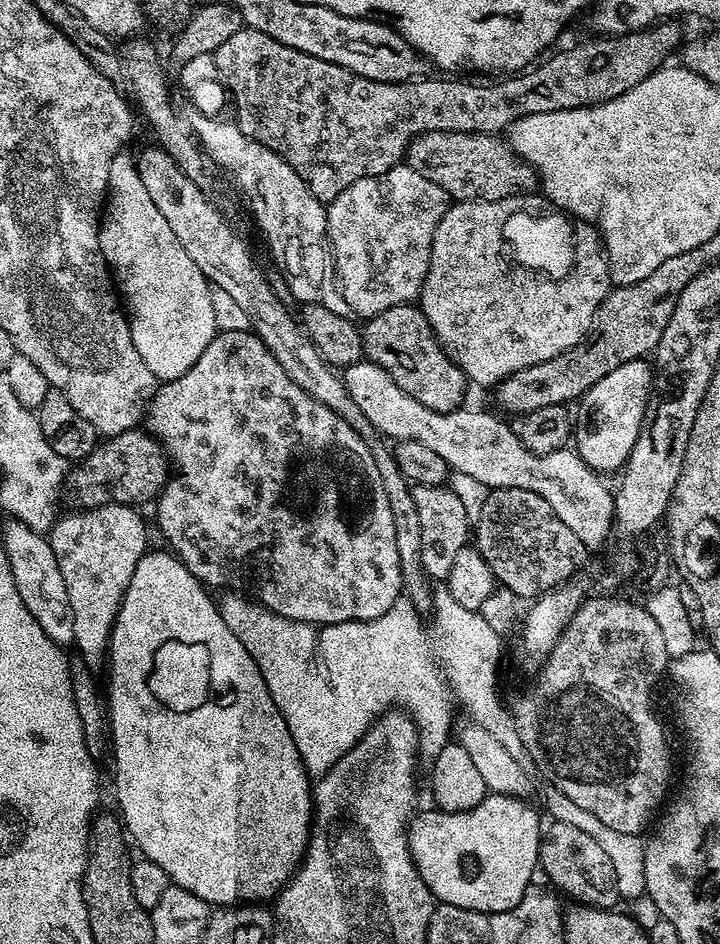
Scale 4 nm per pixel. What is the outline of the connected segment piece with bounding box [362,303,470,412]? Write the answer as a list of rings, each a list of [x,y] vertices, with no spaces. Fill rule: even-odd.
[[[415,303],[390,306],[390,310],[382,310],[382,314],[367,317],[365,324],[368,325],[363,325],[362,328],[363,355],[382,370],[386,370],[386,374],[390,374],[390,378],[394,378],[394,382],[398,382],[398,386],[402,386],[402,390],[410,394],[410,398],[439,412],[454,412],[463,405],[460,403],[463,402],[468,388],[470,389],[470,381],[464,371],[444,353],[444,347],[438,342],[430,322],[426,322],[426,314],[419,306]]]

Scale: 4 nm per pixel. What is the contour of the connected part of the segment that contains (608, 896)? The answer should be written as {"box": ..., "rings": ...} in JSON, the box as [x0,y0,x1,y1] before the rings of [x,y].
{"box":[539,820,621,909],"rings":[[[552,820],[549,825],[549,828],[547,825],[543,829],[540,838],[539,862],[542,872],[548,875],[547,883],[557,893],[565,892],[566,895],[573,896],[576,899],[573,901],[581,905],[615,909],[621,903],[621,899],[616,889],[614,866],[610,858],[606,858],[606,850],[602,850],[602,846],[598,846],[598,842],[590,838],[590,834],[578,830],[578,826],[570,826],[557,820]]]}

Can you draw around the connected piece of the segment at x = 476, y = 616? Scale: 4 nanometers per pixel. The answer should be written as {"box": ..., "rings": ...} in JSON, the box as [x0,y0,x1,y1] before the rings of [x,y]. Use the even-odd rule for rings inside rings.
{"box":[432,586,532,770],"rings":[[[440,586],[432,593],[434,613],[436,612],[436,632],[444,636],[444,676],[450,683],[456,684],[456,696],[464,703],[464,708],[472,712],[471,719],[482,725],[514,757],[514,762],[521,764],[525,770],[532,768],[532,759],[518,738],[518,730],[512,721],[512,713],[500,701],[496,693],[496,663],[500,660],[500,642],[502,636],[490,630],[489,623],[479,612],[466,610],[450,598],[447,587]]]}

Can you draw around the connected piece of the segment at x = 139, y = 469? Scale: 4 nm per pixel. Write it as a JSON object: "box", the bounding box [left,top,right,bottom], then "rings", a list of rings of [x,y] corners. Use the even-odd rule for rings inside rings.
{"box":[66,427,169,510],"rings":[[[134,427],[97,443],[96,449],[69,471],[66,477],[66,496],[72,499],[71,507],[76,510],[97,508],[107,504],[141,506],[140,504],[149,503],[148,505],[151,505],[159,497],[161,490],[164,489],[164,483],[167,482],[169,475],[168,455],[164,453],[163,446],[157,442],[156,437],[151,432]]]}

